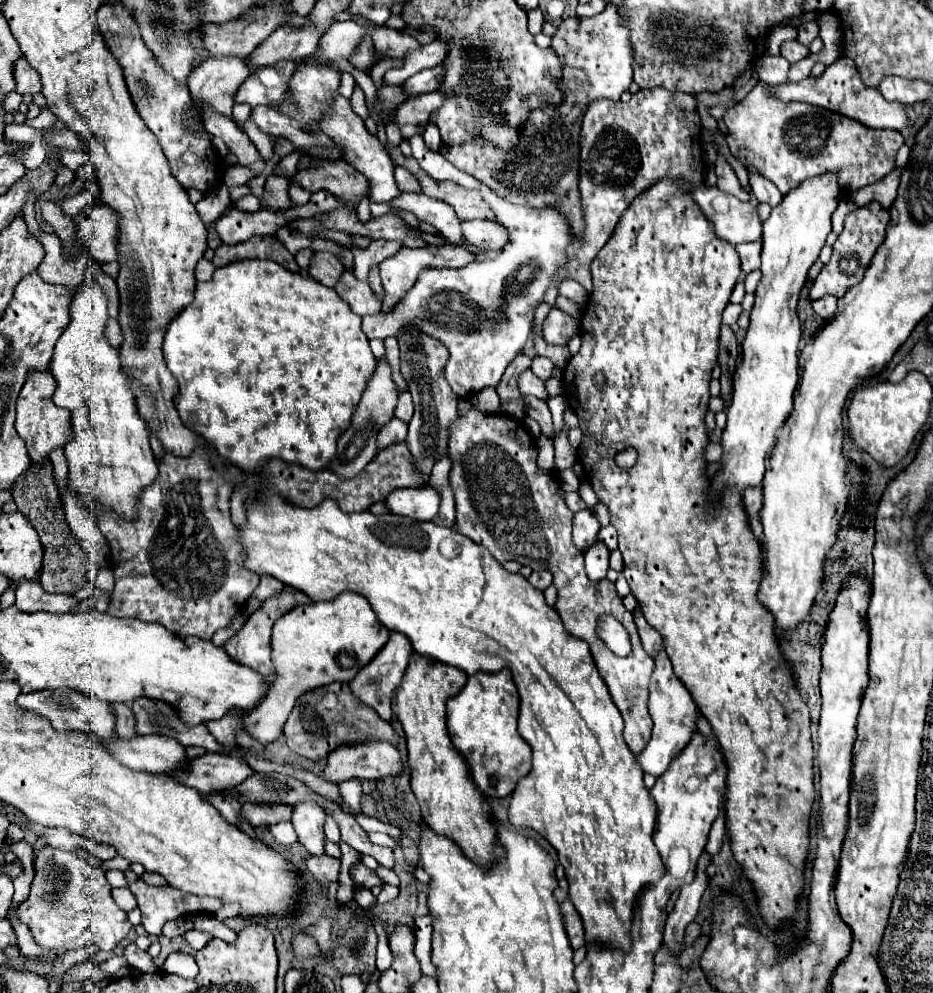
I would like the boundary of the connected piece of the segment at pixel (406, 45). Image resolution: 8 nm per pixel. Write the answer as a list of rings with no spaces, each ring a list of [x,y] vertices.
[[[381,26],[373,32],[373,44],[377,48],[377,54],[383,56],[391,56],[391,58],[403,58],[407,50],[419,48],[419,42],[399,34],[397,30],[391,30],[387,26]]]

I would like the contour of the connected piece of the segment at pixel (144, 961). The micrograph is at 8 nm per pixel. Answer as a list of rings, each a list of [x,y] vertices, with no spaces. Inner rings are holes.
[[[129,944],[129,946],[125,948],[125,954],[123,954],[123,956],[127,958],[129,966],[133,966],[133,968],[137,968],[137,970],[141,970],[141,972],[157,972],[157,966],[155,966],[153,958],[151,958],[147,952],[139,950],[135,944]]]

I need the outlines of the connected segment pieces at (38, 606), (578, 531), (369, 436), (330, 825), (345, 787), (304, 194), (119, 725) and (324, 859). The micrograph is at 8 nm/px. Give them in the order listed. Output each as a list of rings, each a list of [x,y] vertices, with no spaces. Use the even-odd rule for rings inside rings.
[[[21,582],[17,588],[17,608],[23,612],[53,612],[65,614],[75,610],[79,600],[75,596],[61,596],[49,594],[35,582]]]
[[[585,508],[573,516],[573,542],[579,550],[587,550],[601,530],[601,524],[591,508]]]
[[[381,358],[377,362],[373,376],[367,382],[367,388],[361,396],[361,402],[357,404],[357,408],[353,412],[351,426],[337,440],[337,456],[333,458],[333,462],[327,468],[343,478],[357,476],[377,454],[377,432],[393,418],[397,400],[399,400],[399,386],[391,378],[391,366],[389,366],[387,358]]]
[[[327,815],[326,817],[324,824],[324,833],[326,835],[326,838],[332,842],[339,844],[341,841],[339,827],[330,815]]]
[[[353,779],[340,783],[339,792],[341,792],[341,808],[347,814],[357,816],[361,812],[361,785],[358,780]]]
[[[290,184],[289,195],[293,206],[302,206],[309,202],[311,193],[296,184]]]
[[[113,702],[109,704],[111,706],[111,712],[115,716],[115,732],[121,736],[121,738],[127,738],[127,736],[133,736],[135,730],[135,716],[131,712],[131,708],[127,704],[121,704],[121,702]]]
[[[327,854],[309,856],[307,858],[307,870],[313,874],[313,878],[319,882],[319,886],[323,890],[327,890],[331,882],[339,882],[341,860],[339,858],[331,858]]]

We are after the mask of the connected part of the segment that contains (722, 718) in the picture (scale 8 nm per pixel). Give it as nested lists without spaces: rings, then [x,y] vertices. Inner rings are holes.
[[[659,180],[649,190],[641,192],[629,208],[623,212],[613,236],[609,242],[601,248],[599,256],[591,264],[593,274],[593,294],[591,304],[587,304],[583,320],[581,320],[581,338],[583,346],[581,350],[569,360],[567,368],[563,370],[563,394],[567,392],[567,402],[571,410],[575,410],[579,418],[579,426],[583,428],[583,442],[581,450],[577,450],[577,458],[583,464],[583,470],[597,492],[599,500],[609,508],[611,512],[611,524],[617,528],[619,534],[619,550],[625,560],[623,576],[627,578],[633,596],[643,606],[643,614],[647,622],[663,636],[665,650],[669,654],[669,660],[673,664],[673,670],[677,678],[685,682],[689,692],[693,694],[695,702],[699,704],[703,716],[711,722],[713,732],[723,748],[723,756],[727,762],[727,792],[725,792],[725,818],[727,818],[727,830],[731,836],[731,850],[735,860],[743,866],[745,876],[751,880],[757,898],[759,898],[759,910],[767,924],[779,926],[781,922],[795,916],[797,910],[797,896],[803,888],[803,868],[805,858],[809,854],[809,814],[815,800],[815,788],[813,788],[813,748],[811,748],[811,732],[809,732],[809,708],[801,700],[799,692],[795,690],[791,670],[781,658],[775,630],[773,630],[773,616],[761,606],[757,600],[757,588],[761,582],[761,548],[757,540],[753,538],[741,496],[733,490],[725,490],[725,498],[721,504],[707,504],[709,494],[709,478],[705,474],[705,446],[709,442],[707,428],[705,428],[705,414],[707,414],[707,402],[709,402],[709,382],[711,382],[711,370],[717,364],[717,340],[719,340],[719,326],[721,326],[721,314],[723,308],[729,304],[729,296],[735,288],[735,282],[741,276],[741,262],[737,256],[737,250],[733,244],[721,240],[715,234],[713,224],[709,224],[709,218],[697,208],[695,200],[691,200],[691,192],[683,190],[683,186],[677,180]],[[595,374],[605,376],[603,388],[595,384]],[[625,448],[637,448],[639,458],[637,464],[631,470],[623,470],[615,464],[615,454]]]

